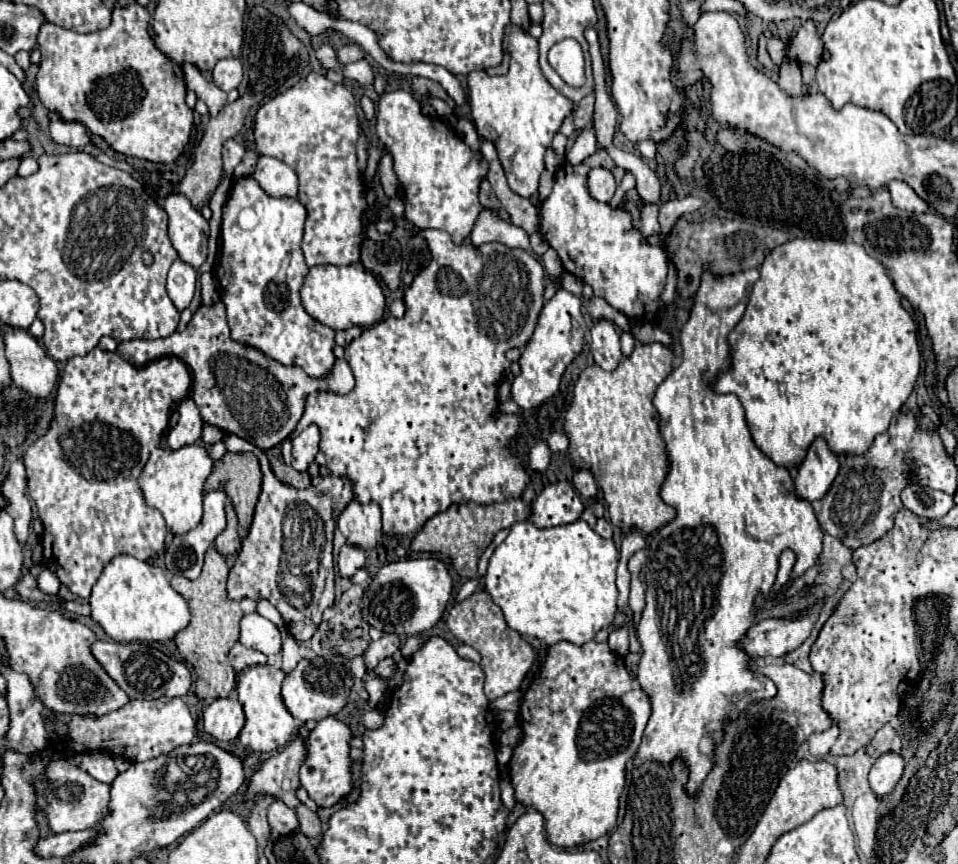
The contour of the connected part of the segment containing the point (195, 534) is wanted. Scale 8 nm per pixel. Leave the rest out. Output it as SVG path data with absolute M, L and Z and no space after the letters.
M222 490L208 492L204 496L204 516L202 522L182 536L174 536L172 544L166 548L166 570L188 580L196 580L202 570L202 560L214 538L226 528L224 514L226 494Z

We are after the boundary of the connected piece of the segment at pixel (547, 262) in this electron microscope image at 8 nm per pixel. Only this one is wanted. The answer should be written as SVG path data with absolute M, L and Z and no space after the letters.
M548 248L548 252L542 256L542 264L544 264L544 270L548 276L558 276L562 272L562 262L554 248Z

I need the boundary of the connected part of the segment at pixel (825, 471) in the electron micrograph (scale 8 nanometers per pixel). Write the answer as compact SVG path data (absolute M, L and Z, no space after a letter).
M822 436L816 438L796 470L796 494L810 502L822 500L822 494L830 490L830 482L834 482L838 468L838 456L828 448Z

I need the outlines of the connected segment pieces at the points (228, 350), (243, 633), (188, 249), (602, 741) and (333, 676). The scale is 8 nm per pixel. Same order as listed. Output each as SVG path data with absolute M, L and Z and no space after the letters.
M222 302L200 306L190 324L182 332L174 332L160 340L126 340L116 348L132 366L146 366L164 356L180 358L192 372L192 398L206 424L222 428L226 434L236 434L268 450L278 446L294 430L302 418L308 394L318 390L332 390L348 394L354 388L354 376L346 360L336 360L324 378L310 378L300 366L284 366L266 358L260 350L242 346L230 338L226 324L226 308Z
M252 612L246 614L240 622L240 644L270 656L282 650L282 636L270 620L260 616L258 612Z
M168 194L162 206L168 212L168 234L180 260L198 270L208 252L208 222L184 194Z
M558 642L558 644L550 646L546 650L546 658L540 666L536 680L530 684L530 688L526 690L526 694L522 698L518 718L520 718L520 728L522 728L522 740L516 744L512 760L510 760L510 782L514 786L516 800L524 806L536 808L544 816L546 836L552 844L556 844L560 848L574 848L574 844L578 846L578 844L586 844L590 840L606 836L616 826L618 798L620 798L620 794L624 790L624 782L626 782L626 762L636 754L640 740L642 740L642 732L644 732L646 722L650 718L650 700L646 698L646 694L642 694L638 680L630 678L630 674L626 672L624 658L614 654L606 642L588 642L586 646L574 646L570 642Z
M318 656L312 660L300 660L296 670L286 674L282 682L282 700L288 712L298 722L306 724L306 722L318 722L322 718L338 714L346 706L350 698L350 690L352 690L352 678L344 668L344 664L330 662Z

